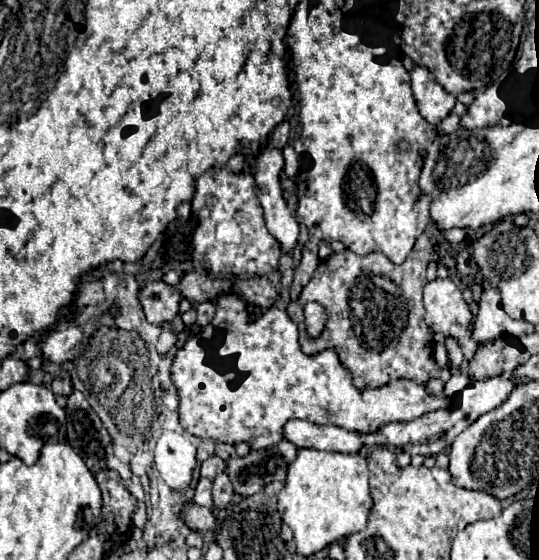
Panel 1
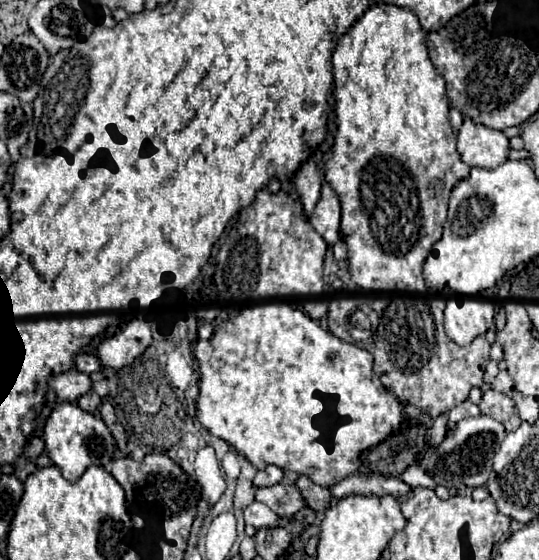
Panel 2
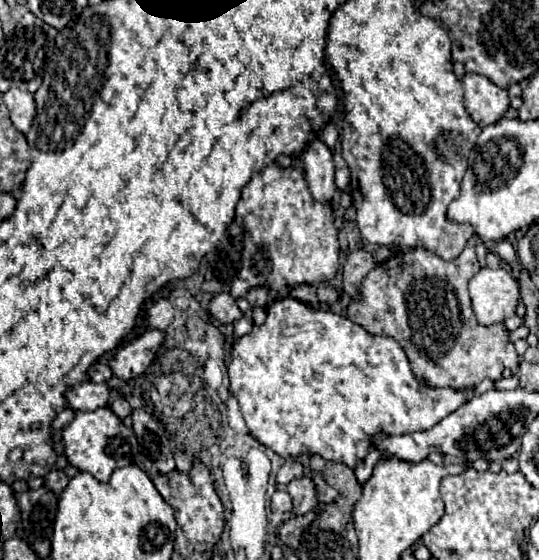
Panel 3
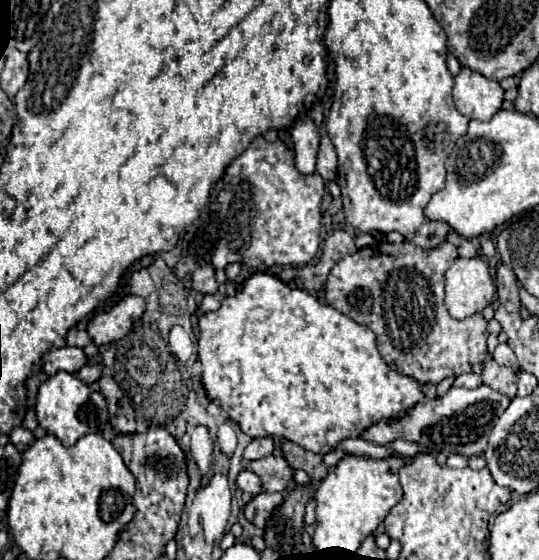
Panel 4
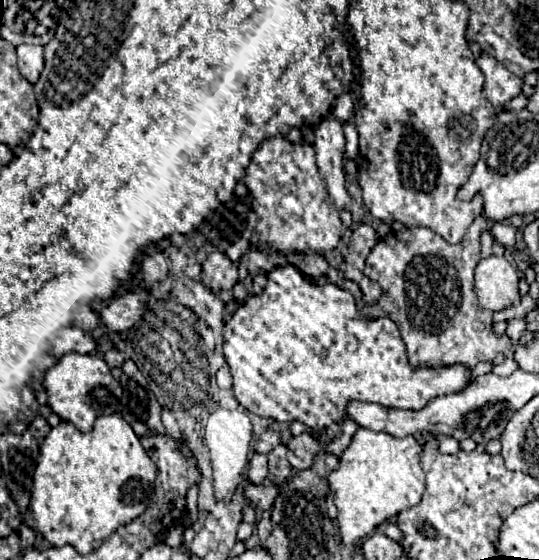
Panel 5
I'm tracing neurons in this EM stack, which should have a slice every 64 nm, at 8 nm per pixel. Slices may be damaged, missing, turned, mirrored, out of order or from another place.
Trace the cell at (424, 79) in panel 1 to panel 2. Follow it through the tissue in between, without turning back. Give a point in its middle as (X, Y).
(480, 147)

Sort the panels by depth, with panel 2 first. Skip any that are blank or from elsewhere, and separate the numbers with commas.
2, 4, 3, 5, 1

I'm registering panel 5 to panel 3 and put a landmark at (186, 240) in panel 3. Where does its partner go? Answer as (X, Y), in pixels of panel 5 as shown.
(191, 195)

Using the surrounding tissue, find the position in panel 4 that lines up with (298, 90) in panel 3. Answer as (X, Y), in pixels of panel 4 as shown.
(288, 71)

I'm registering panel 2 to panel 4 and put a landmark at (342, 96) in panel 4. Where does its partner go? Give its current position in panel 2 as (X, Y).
(342, 146)

